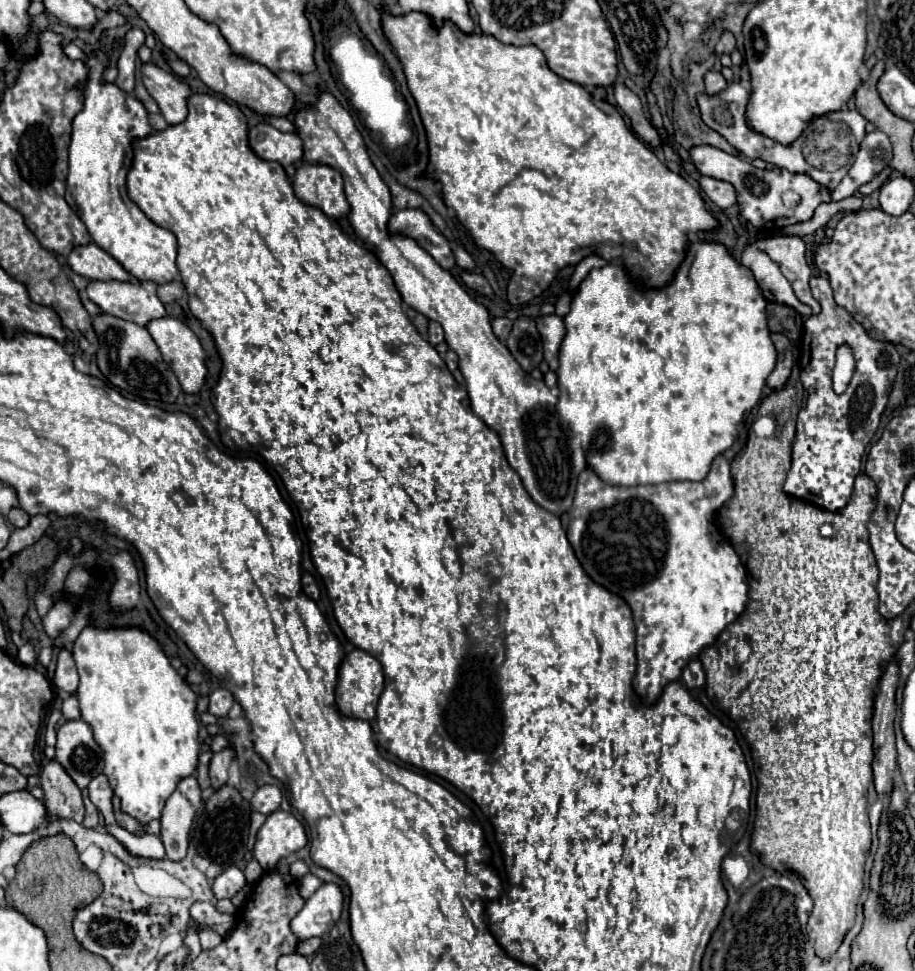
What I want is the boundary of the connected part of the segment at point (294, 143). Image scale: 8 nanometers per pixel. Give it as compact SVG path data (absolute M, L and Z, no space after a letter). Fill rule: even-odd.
M261 123L251 129L251 149L265 161L277 161L283 167L295 165L303 157L303 141L297 135L281 133L269 123ZM263 133L263 139L259 135Z

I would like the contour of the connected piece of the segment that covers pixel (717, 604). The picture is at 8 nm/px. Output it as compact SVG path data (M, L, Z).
M717 457L713 461L713 467L711 467L711 473L707 475L707 479L703 483L689 483L689 481L679 481L679 483L663 483L663 485L657 485L657 487L613 487L613 485L605 485L591 469L585 469L583 475L579 475L579 483L577 483L577 491L575 491L575 499L573 499L573 507L569 511L569 517L571 517L571 523L569 523L569 529L567 529L567 537L569 537L569 543L581 563L581 567L585 569L585 573L595 581L599 583L601 587L607 587L611 593L615 593L617 597L621 597L623 601L627 601L627 605L631 607L633 611L633 619L635 619L635 629L637 629L637 673L635 673L635 679L633 679L633 687L635 687L635 693L641 697L641 701L645 705L655 705L657 699L661 697L665 685L673 683L673 681L679 681L683 669L689 665L691 659L699 657L699 653L713 645L715 639L719 637L719 633L729 625L733 623L745 609L745 603L747 603L747 571L745 567L741 565L737 553L733 551L733 547L729 545L729 541L719 535L719 529L715 525L715 513L717 509L729 501L733 495L733 479L731 479L731 473L729 473L729 463L725 457Z

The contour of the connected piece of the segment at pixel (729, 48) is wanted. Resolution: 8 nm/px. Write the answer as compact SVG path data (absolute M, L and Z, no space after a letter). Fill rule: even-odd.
M723 31L723 35L719 37L719 41L717 41L717 45L715 45L715 53L717 55L723 55L723 53L733 53L733 49L735 49L735 37L733 37L733 33L729 33L729 31Z

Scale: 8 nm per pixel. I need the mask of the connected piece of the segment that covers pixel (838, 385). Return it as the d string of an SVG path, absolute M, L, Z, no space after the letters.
M841 345L836 352L837 365L833 369L833 389L835 393L843 393L853 377L855 359L847 345Z

